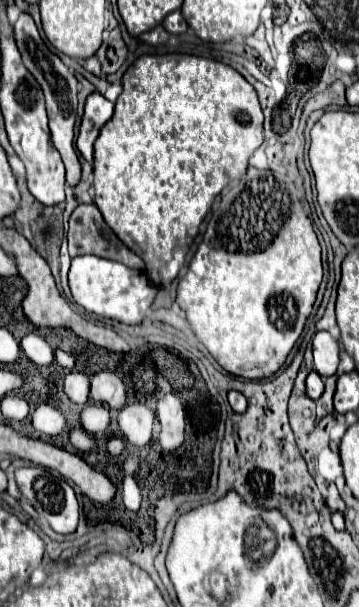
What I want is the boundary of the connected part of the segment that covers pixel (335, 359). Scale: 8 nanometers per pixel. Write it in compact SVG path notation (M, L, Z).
M319 331L313 337L313 357L315 371L323 377L335 375L339 367L339 343L329 335L329 331Z

